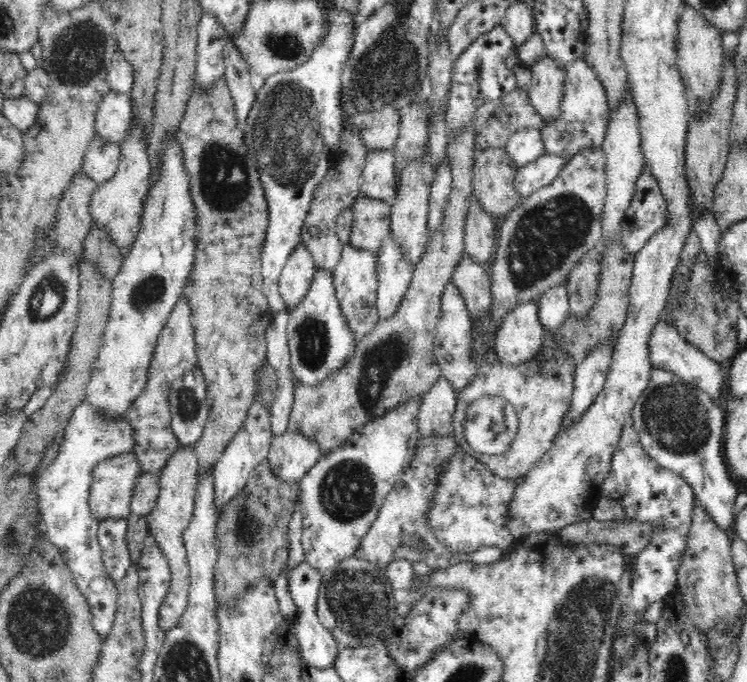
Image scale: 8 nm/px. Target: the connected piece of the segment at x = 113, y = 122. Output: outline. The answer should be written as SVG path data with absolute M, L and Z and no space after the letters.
M111 90L102 97L97 108L96 134L119 145L133 120L131 95Z

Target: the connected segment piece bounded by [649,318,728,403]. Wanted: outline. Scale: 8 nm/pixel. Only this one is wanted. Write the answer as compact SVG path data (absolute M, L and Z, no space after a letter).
M665 318L654 326L654 334L650 338L650 363L653 369L670 372L684 381L696 386L712 400L726 402L726 388L728 388L728 364L720 364L706 357L700 350L689 344L673 326L669 326Z

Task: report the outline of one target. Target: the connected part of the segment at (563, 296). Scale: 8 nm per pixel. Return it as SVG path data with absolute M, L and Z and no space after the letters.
M564 283L549 288L539 298L537 305L538 317L540 317L544 330L547 332L558 330L569 317L569 296Z

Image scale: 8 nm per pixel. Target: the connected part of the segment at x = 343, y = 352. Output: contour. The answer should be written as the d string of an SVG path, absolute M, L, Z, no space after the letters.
M315 267L315 275L300 304L289 308L287 324L289 352L291 353L291 378L294 384L317 387L320 382L330 378L330 373L340 370L346 360L354 354L358 341L350 331L342 314L333 276L328 269Z

